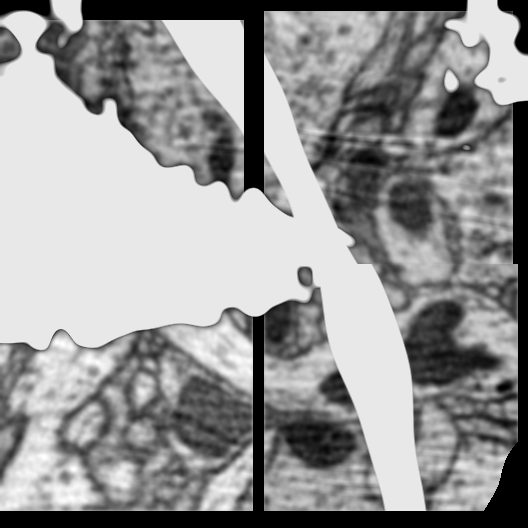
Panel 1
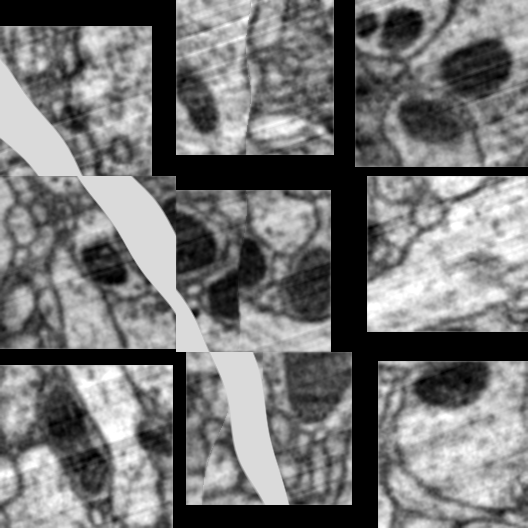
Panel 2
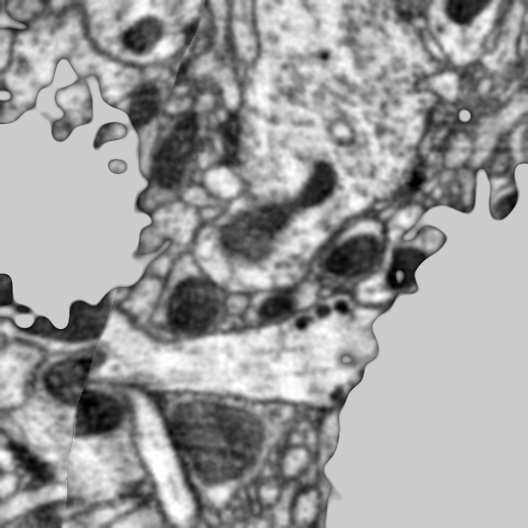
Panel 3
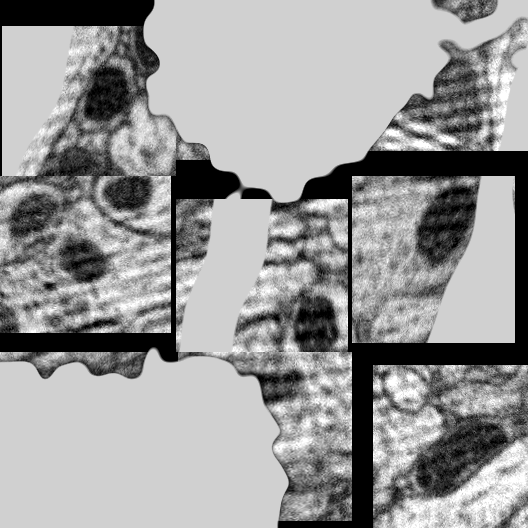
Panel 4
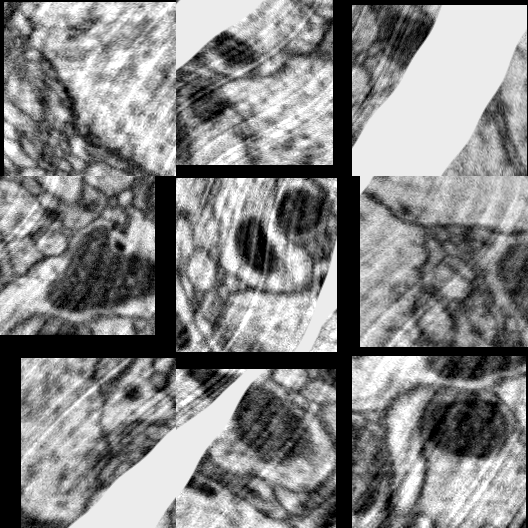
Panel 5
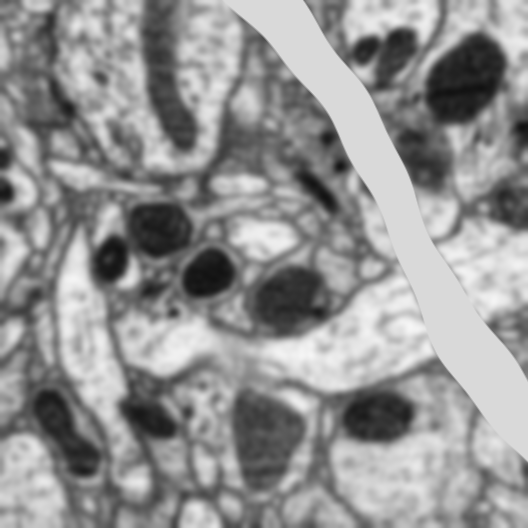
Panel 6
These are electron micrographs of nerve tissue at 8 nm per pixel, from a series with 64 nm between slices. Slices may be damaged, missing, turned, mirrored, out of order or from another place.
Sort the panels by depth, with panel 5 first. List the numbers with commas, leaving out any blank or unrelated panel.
5, 3, 1, 4, 2, 6

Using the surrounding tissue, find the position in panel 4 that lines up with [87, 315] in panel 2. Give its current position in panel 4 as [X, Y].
[264, 293]

